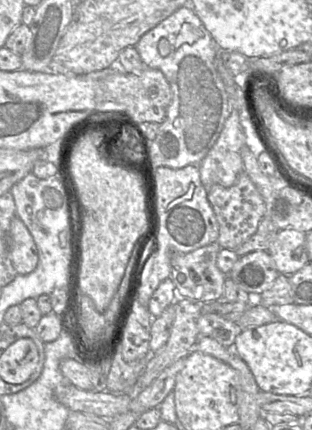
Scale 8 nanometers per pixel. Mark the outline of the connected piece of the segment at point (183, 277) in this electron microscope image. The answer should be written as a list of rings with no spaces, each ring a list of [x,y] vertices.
[[[209,244],[192,252],[173,254],[171,275],[177,296],[194,302],[224,300],[225,275],[217,267],[221,247]]]

